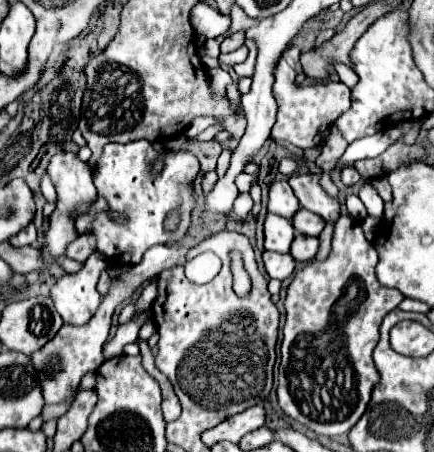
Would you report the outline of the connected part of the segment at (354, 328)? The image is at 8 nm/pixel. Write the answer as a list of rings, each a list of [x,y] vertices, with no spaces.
[[[341,216],[333,232],[333,248],[327,260],[309,262],[295,274],[287,288],[285,312],[287,322],[283,328],[281,342],[281,364],[279,364],[279,386],[277,398],[281,410],[297,420],[299,424],[313,430],[317,436],[341,436],[347,434],[357,420],[363,416],[371,398],[371,388],[379,380],[379,372],[373,364],[373,348],[379,342],[381,320],[401,304],[403,294],[395,288],[385,288],[375,276],[377,250],[365,238],[361,224],[353,216]]]

